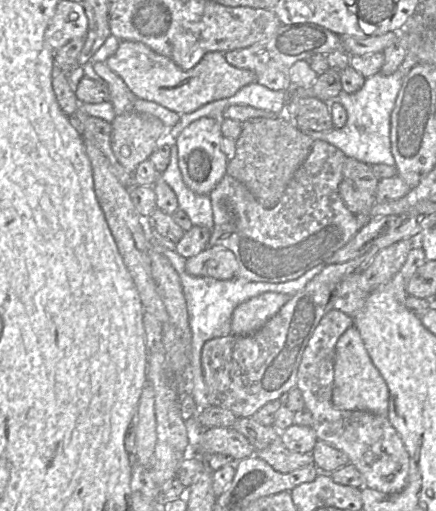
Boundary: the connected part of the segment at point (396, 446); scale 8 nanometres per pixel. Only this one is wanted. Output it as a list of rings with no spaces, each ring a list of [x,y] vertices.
[[[337,309],[329,310],[322,317],[303,352],[298,368],[296,387],[302,393],[304,406],[312,415],[312,428],[318,440],[324,441],[345,453],[349,463],[355,466],[363,476],[366,487],[386,494],[399,493],[405,488],[408,481],[409,456],[399,434],[388,418],[368,411],[341,410],[332,403],[335,346],[339,337],[352,325],[353,318]]]

